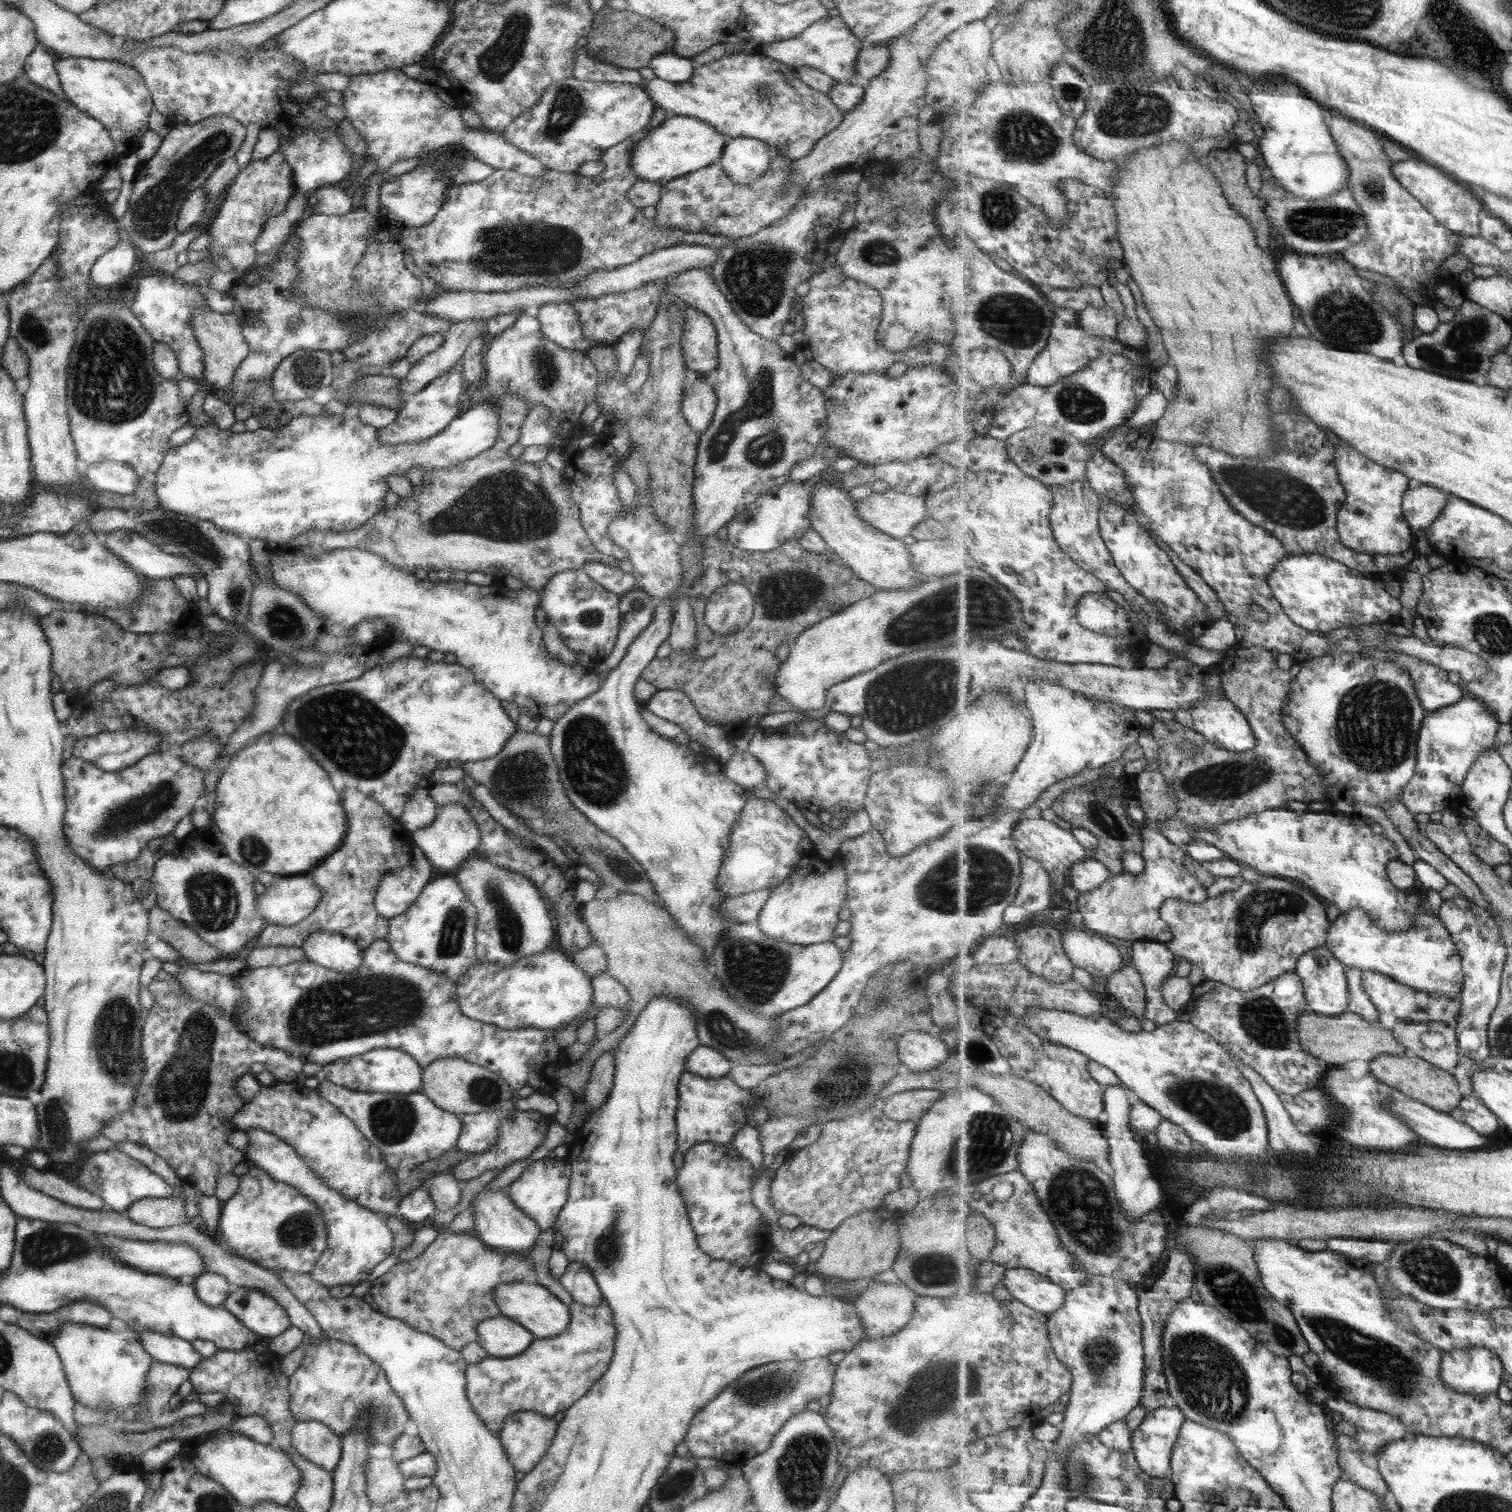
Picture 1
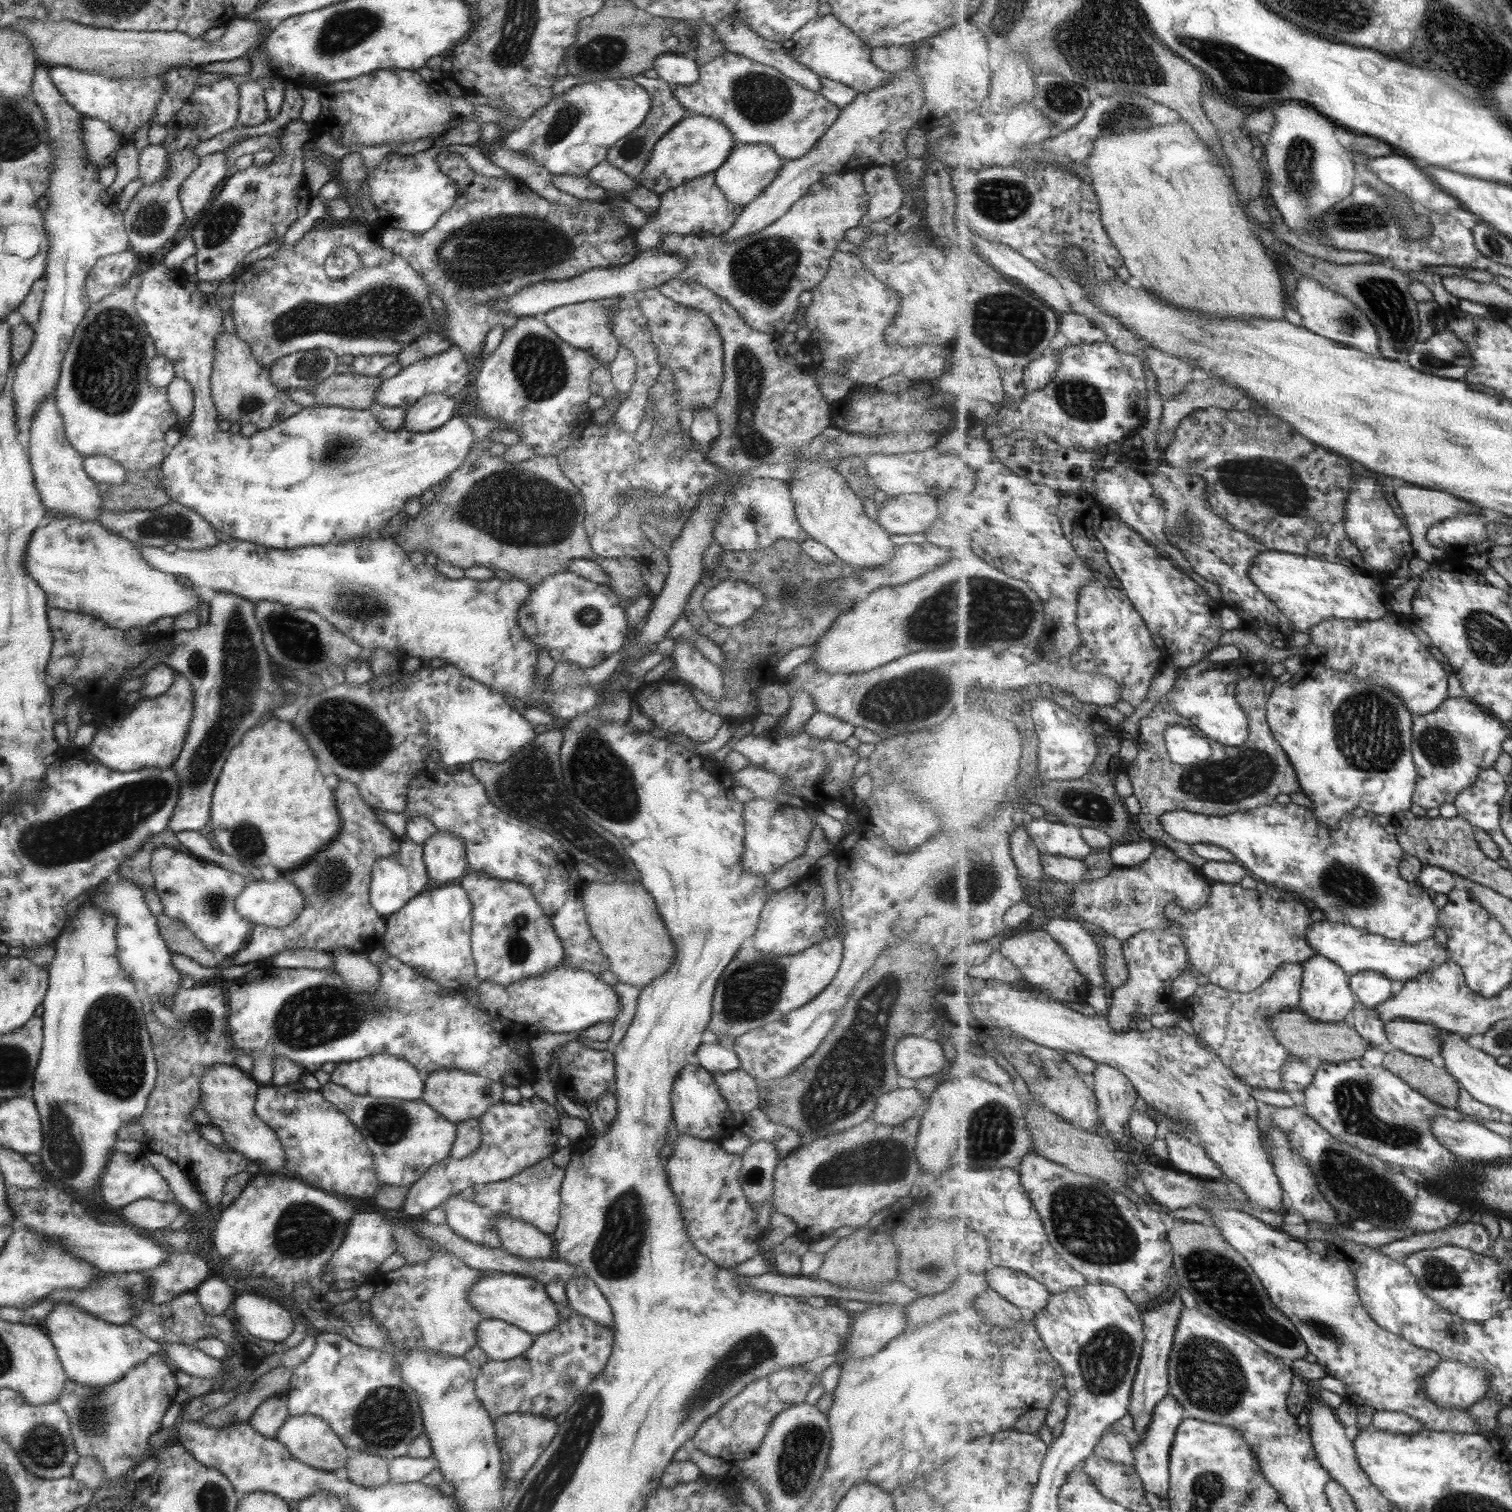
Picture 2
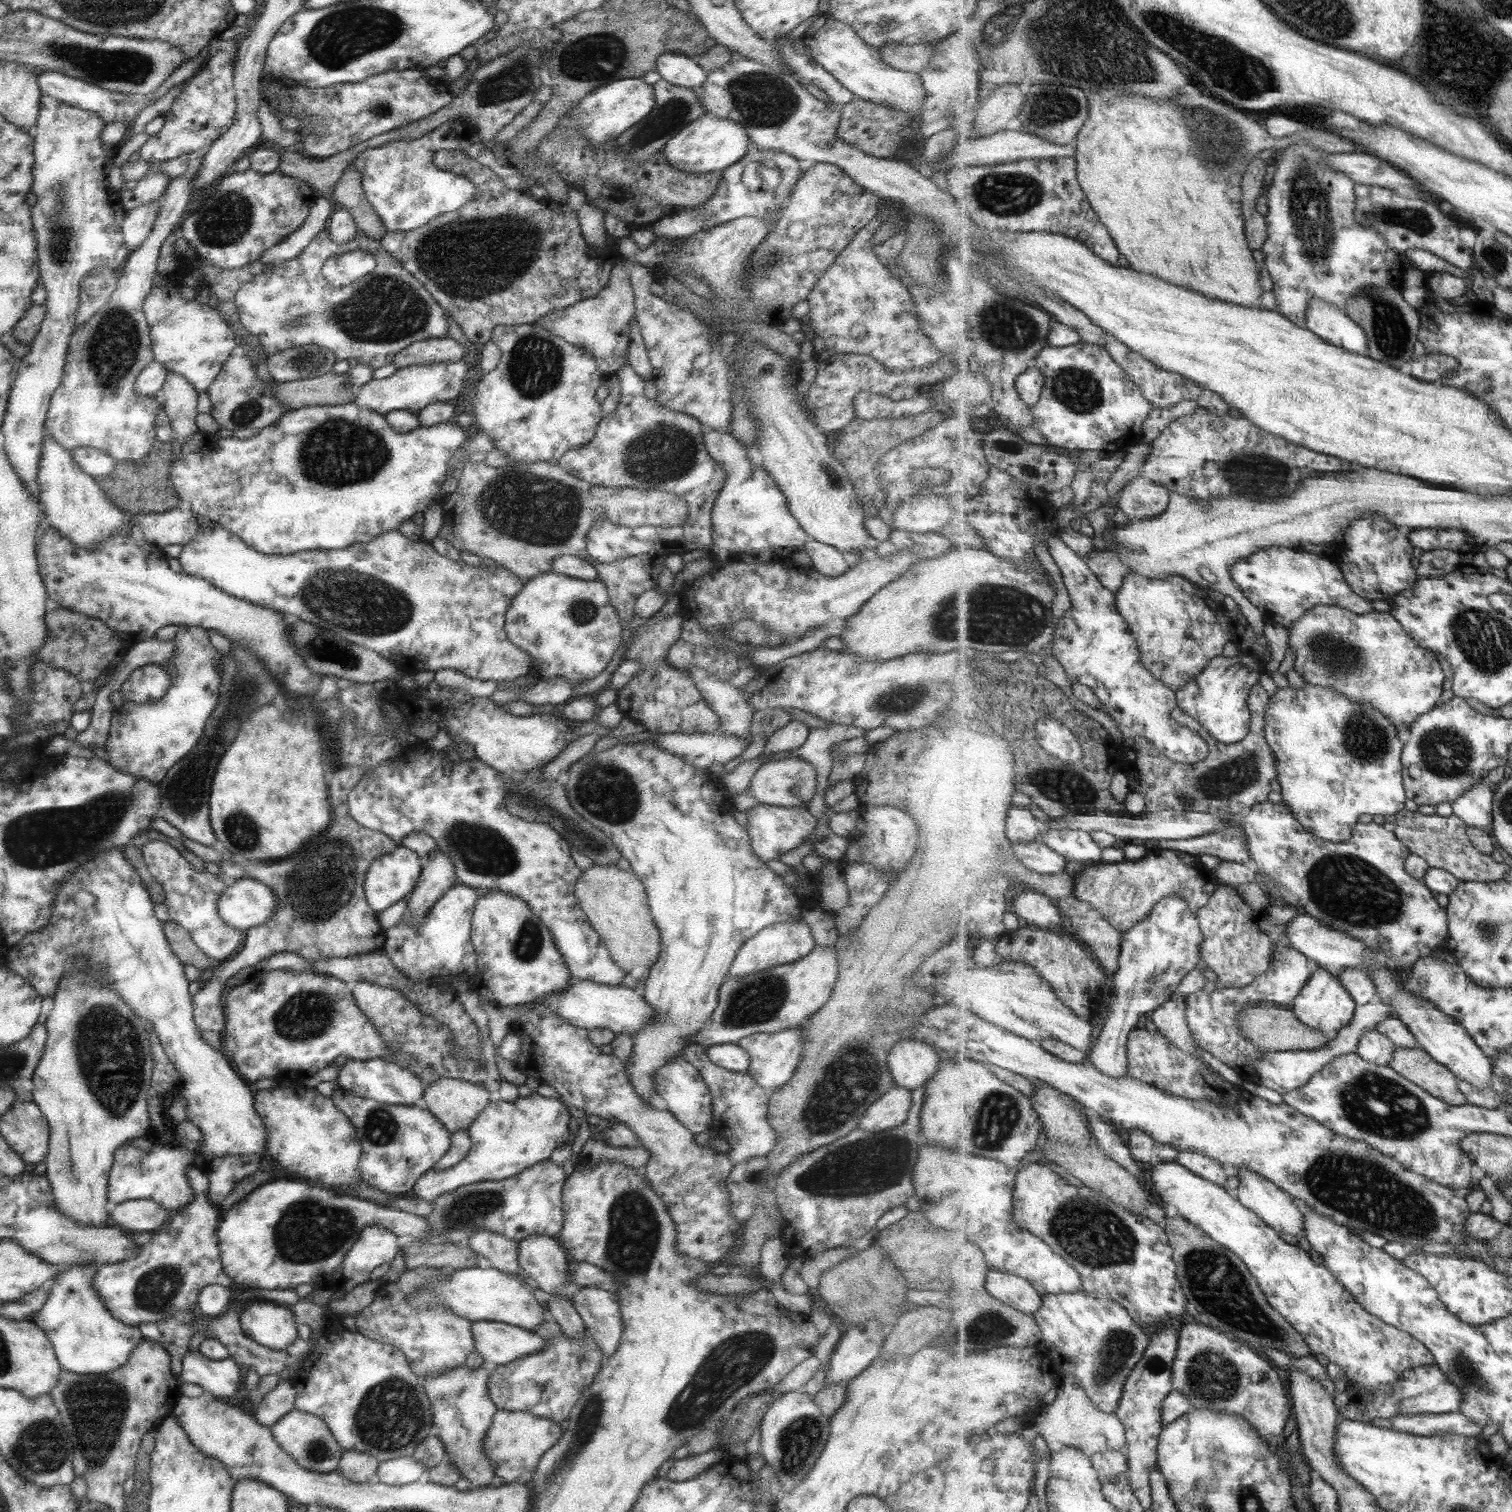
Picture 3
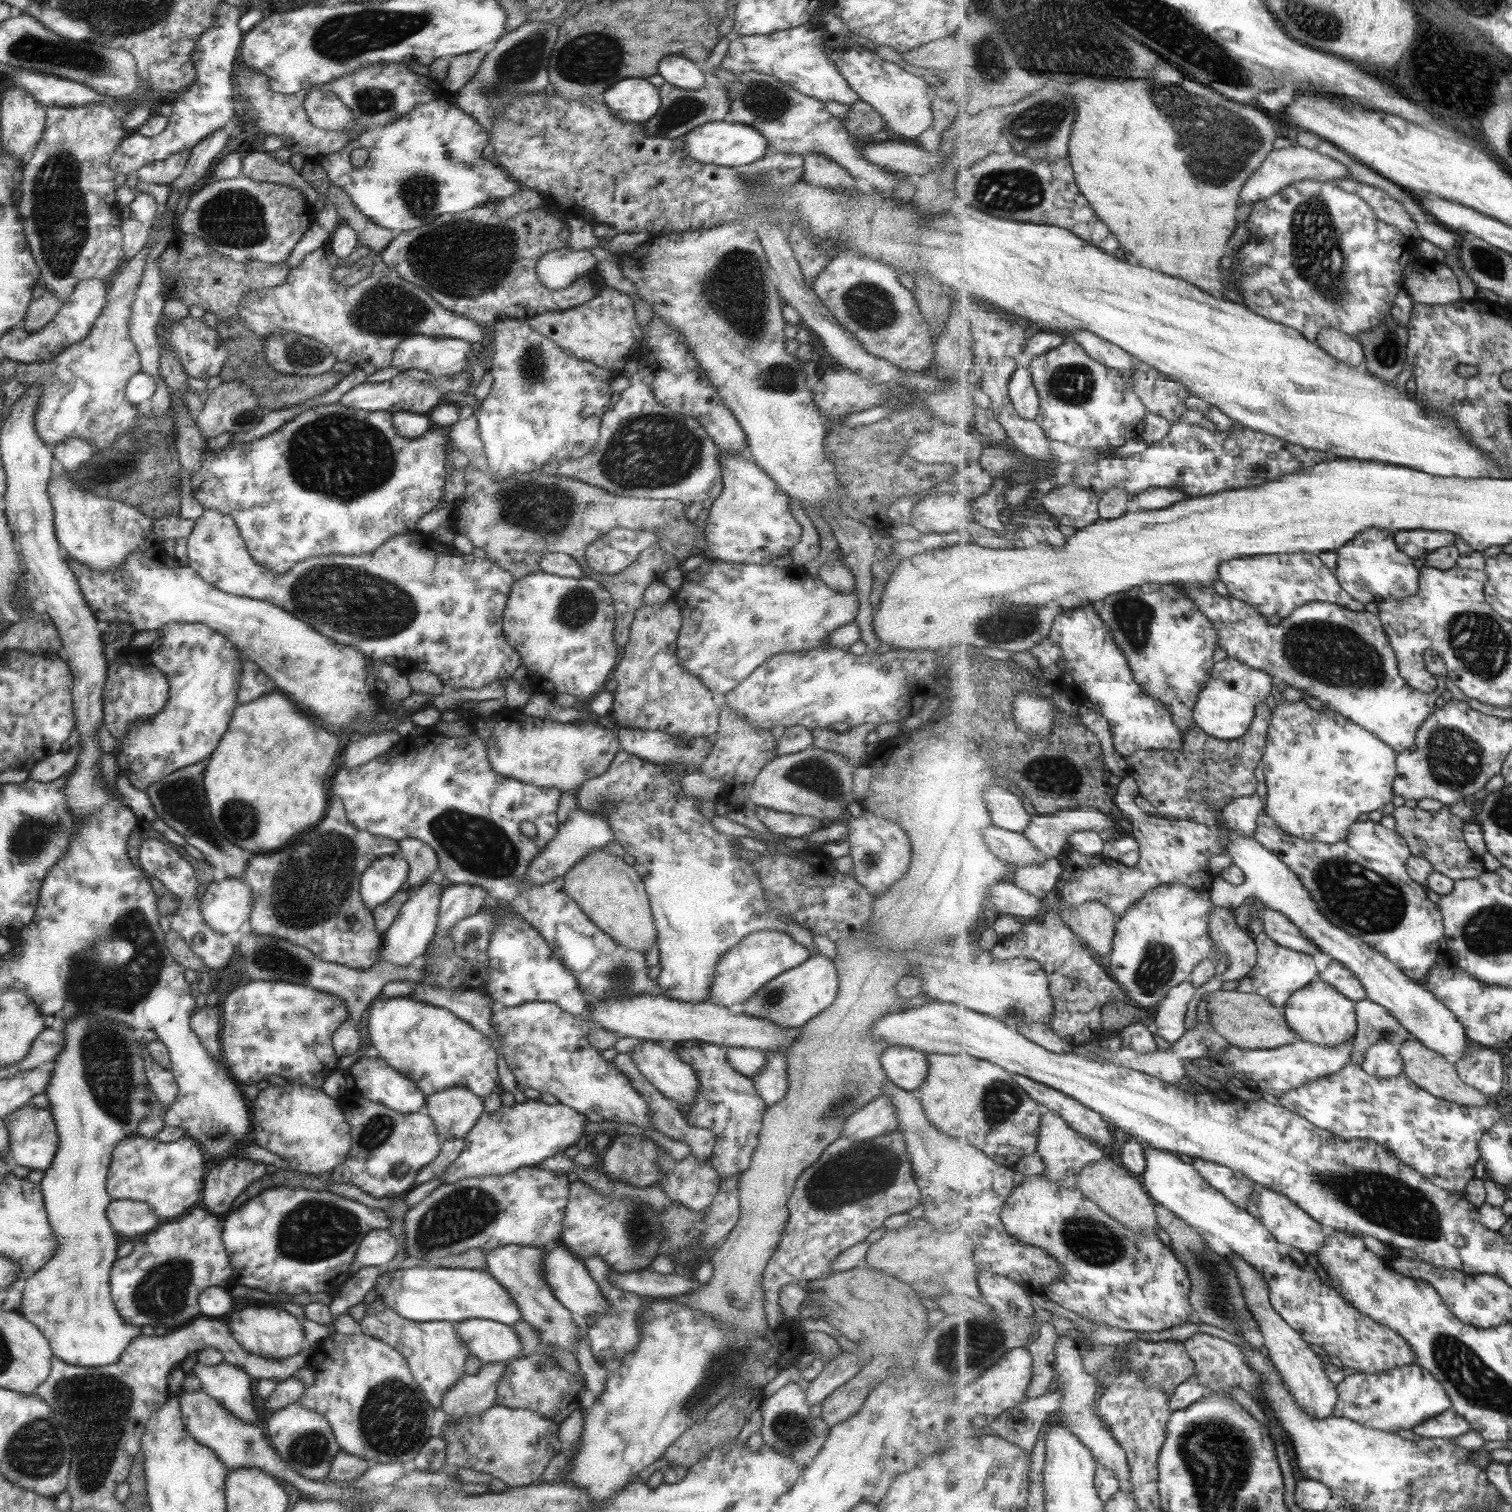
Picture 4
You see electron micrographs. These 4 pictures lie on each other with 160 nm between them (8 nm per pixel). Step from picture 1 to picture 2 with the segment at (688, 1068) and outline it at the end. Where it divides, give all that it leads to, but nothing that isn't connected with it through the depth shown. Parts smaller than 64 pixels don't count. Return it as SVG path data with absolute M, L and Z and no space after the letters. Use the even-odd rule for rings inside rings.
M711 1041L701 1043L694 1052L697 1066L709 1074L725 1074L739 1067L738 1060L733 1050L727 1050L721 1042Z

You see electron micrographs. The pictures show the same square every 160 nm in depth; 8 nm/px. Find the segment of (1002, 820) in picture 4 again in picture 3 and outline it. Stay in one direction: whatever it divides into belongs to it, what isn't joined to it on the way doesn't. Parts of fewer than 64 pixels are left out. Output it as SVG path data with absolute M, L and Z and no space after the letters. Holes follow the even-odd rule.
M1011 805L1006 824L1006 835L1015 844L1027 844L1039 840L1046 823L1037 820L1031 810L1019 805Z

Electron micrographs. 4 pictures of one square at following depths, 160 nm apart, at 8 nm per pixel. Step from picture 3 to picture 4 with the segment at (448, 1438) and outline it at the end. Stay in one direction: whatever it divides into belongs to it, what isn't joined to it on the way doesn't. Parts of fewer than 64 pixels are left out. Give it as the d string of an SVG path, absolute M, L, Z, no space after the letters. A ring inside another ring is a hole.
M508 1361L481 1365L477 1374L463 1375L442 1396L440 1409L449 1421L459 1417L474 1417L493 1405L496 1382L501 1378Z

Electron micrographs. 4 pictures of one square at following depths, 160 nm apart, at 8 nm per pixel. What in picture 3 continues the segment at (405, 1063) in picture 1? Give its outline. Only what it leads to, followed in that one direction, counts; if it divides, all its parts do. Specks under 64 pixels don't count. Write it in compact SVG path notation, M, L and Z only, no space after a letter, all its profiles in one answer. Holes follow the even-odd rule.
M379 1058L368 1059L367 1061L350 1060L345 1062L340 1068L335 1078L337 1088L349 1092L359 1098L367 1098L375 1102L382 1102L389 1105L411 1106L420 1103L424 1086L411 1074L411 1071L399 1064L389 1062Z

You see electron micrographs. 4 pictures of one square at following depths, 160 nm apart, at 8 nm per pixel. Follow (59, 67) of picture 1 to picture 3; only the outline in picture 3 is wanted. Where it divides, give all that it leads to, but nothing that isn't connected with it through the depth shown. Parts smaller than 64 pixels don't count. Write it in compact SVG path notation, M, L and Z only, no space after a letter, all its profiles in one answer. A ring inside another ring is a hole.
M200 52L197 56L190 58L179 65L164 81L147 95L121 94L118 91L107 91L94 86L93 83L83 82L82 79L67 76L61 72L43 72L36 75L37 87L41 95L47 95L48 98L63 102L63 104L81 109L97 118L101 118L106 124L109 122L123 122L123 124L132 124L141 109L153 104L158 98L167 93L173 86L178 85L183 80L188 80L198 68L204 64L205 56Z

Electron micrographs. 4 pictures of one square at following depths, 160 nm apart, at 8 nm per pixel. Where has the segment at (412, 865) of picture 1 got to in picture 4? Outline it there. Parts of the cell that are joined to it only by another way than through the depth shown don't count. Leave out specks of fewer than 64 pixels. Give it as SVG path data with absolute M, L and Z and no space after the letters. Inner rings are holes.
M396 853L371 861L358 880L358 893L363 904L368 909L382 905L406 887L407 873L407 863Z

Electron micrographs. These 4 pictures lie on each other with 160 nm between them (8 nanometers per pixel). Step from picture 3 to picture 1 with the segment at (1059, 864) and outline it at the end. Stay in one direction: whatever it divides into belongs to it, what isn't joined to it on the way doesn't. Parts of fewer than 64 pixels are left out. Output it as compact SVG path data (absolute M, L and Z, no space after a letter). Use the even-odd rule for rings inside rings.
M1092 857L1071 866L1069 873L1070 884L1081 892L1095 890L1115 875L1106 863L1099 862Z

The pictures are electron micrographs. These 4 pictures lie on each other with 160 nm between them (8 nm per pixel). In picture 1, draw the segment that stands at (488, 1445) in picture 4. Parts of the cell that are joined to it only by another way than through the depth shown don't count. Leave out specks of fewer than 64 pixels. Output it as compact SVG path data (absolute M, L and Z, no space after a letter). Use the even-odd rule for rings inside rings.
M519 1411L507 1415L497 1435L512 1468L526 1473L549 1446L555 1429L551 1417Z

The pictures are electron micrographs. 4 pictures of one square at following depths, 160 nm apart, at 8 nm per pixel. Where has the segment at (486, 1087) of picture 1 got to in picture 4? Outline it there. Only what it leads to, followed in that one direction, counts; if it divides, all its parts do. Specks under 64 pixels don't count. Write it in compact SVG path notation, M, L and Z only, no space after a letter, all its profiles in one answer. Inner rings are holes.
M462 1087L427 1095L424 1108L440 1141L465 1137L483 1113L482 1099Z

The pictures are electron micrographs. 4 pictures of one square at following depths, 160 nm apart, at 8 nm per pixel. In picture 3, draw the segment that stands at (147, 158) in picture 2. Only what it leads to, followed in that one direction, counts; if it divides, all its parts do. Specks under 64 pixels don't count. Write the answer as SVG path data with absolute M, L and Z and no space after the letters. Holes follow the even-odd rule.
M151 167L143 178L136 181L132 189L123 189L120 193L119 204L127 211L136 206L143 206L158 200L169 182L168 176L161 170Z

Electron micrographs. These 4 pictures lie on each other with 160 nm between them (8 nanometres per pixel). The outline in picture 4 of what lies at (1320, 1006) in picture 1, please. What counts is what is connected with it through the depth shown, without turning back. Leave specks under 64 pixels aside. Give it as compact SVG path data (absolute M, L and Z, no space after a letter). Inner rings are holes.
M1320 977L1309 986L1293 993L1285 1010L1290 1027L1299 1035L1301 1041L1307 1043L1321 1047L1339 1047L1358 1033L1356 1002Z

